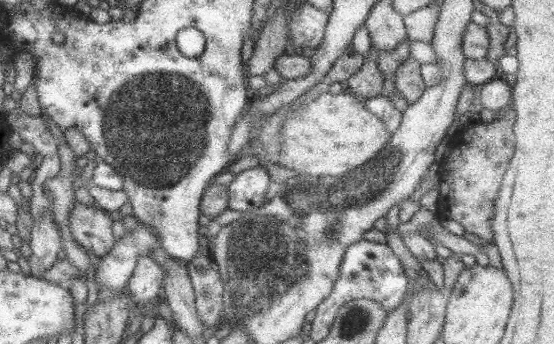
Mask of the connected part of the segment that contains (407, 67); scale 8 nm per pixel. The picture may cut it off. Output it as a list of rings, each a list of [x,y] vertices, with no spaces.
[[[407,57],[394,72],[394,88],[407,102],[415,102],[426,89],[420,75],[420,62]]]

